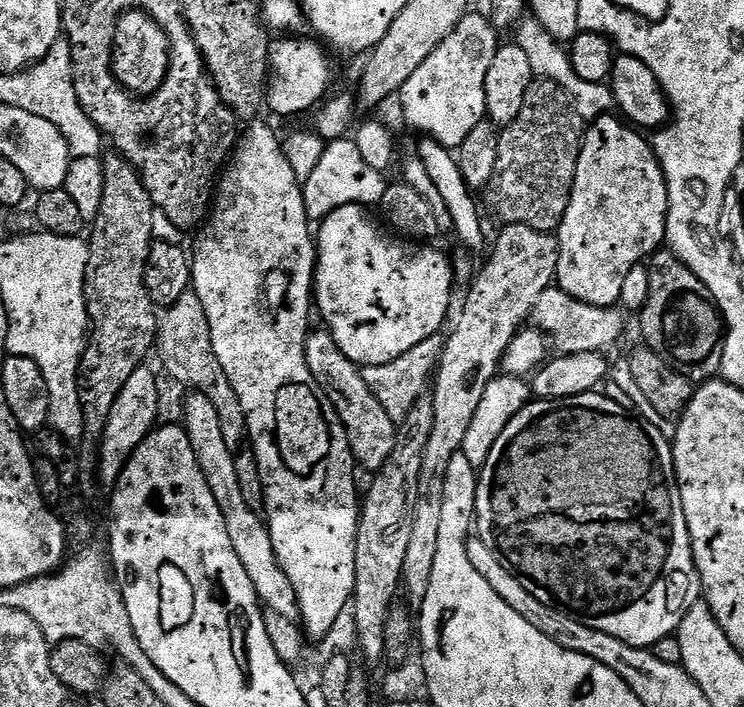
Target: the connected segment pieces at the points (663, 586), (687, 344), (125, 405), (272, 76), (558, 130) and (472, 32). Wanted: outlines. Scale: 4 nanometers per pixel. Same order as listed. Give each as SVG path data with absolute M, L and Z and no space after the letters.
M593 390L583 392L580 396L571 396L570 398L562 398L561 400L538 400L533 399L527 403L523 409L513 418L499 434L498 440L494 443L493 449L486 458L484 467L479 469L478 476L480 481L474 484L476 489L476 518L474 521L475 531L478 533L478 539L486 542L486 546L490 546L490 550L494 550L497 556L504 561L504 567L518 578L518 582L522 582L522 587L526 589L526 594L534 594L534 598L538 598L538 602L542 602L551 608L557 608L559 612L564 612L568 616L573 616L576 620L581 620L586 626L590 626L594 630L598 630L602 634L610 634L614 638L618 638L622 642L626 642L635 648L651 649L652 644L656 644L659 640L664 640L668 635L675 633L679 629L682 618L690 610L690 606L694 606L701 599L702 589L700 587L700 575L696 569L694 562L694 554L692 553L692 543L690 542L690 530L686 526L686 514L682 510L682 506L678 503L678 489L676 487L676 471L674 470L674 462L672 461L672 445L669 437L664 437L664 432L656 424L651 424L648 420L639 420L636 416L631 416L622 405L616 400L611 400L608 396L599 396L599 391Z
M671 250L652 253L646 267L649 299L638 312L643 343L693 385L719 377L726 325L710 290Z
M142 366L130 374L126 386L122 386L122 394L114 402L104 434L98 445L98 480L101 485L114 486L134 450L147 438L148 433L157 427L156 415L160 412L160 384L148 366Z
M300 38L273 39L268 50L266 108L276 116L296 116L299 112L308 111L311 113L329 95L328 87L332 80L334 84L334 72L332 76L328 56L319 48L321 45L315 39L296 39Z
M533 79L532 85L526 90L526 102L522 102L522 111L519 112L518 118L514 118L514 122L503 125L500 132L500 141L498 142L498 164L494 166L494 176L490 178L488 187L483 189L482 192L482 200L484 196L489 210L498 219L504 220L500 222L503 222L505 225L521 224L522 226L530 226L534 230L549 234L555 233L559 229L562 218L566 214L566 206L570 206L570 194L574 186L574 174L578 170L578 154L584 141L585 127L586 121L576 113L576 105L573 104L571 96L568 95L568 92L562 86L558 86L552 80Z
M464 15L457 28L415 70L398 93L404 120L427 139L455 150L486 119L486 73L498 47L498 32L487 15Z

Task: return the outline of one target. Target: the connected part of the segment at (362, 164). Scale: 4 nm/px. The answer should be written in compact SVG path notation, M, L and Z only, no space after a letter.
M341 138L331 141L325 147L322 158L310 178L302 183L304 189L304 205L309 221L319 222L327 218L331 212L342 206L363 204L365 206L379 205L382 194L388 188L389 181L384 180L385 173L362 158L355 139Z

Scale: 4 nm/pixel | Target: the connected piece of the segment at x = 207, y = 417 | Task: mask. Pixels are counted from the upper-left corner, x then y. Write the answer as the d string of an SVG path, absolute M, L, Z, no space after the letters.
M192 390L184 400L184 433L190 438L190 446L194 446L194 458L198 458L198 466L206 478L206 486L210 486L210 494L214 494L214 502L218 502L218 510L222 510L222 518L226 522L226 534L230 534L230 542L234 542L234 554L242 561L246 575L256 591L256 597L267 611L282 614L291 618L299 617L300 607L296 605L294 586L280 568L278 558L274 554L274 542L268 533L267 523L261 513L250 510L242 489L238 487L238 470L233 452L226 446L226 438L222 438L222 422L218 422L218 410L206 394Z

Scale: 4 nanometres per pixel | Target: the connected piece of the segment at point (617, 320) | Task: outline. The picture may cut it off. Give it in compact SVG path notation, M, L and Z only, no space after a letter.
M553 286L542 293L540 303L536 305L530 320L545 337L550 338L551 347L557 353L569 356L605 351L604 348L618 341L623 334L623 316L625 317L615 307L590 306L586 302L578 302L578 298L566 294L558 286Z

